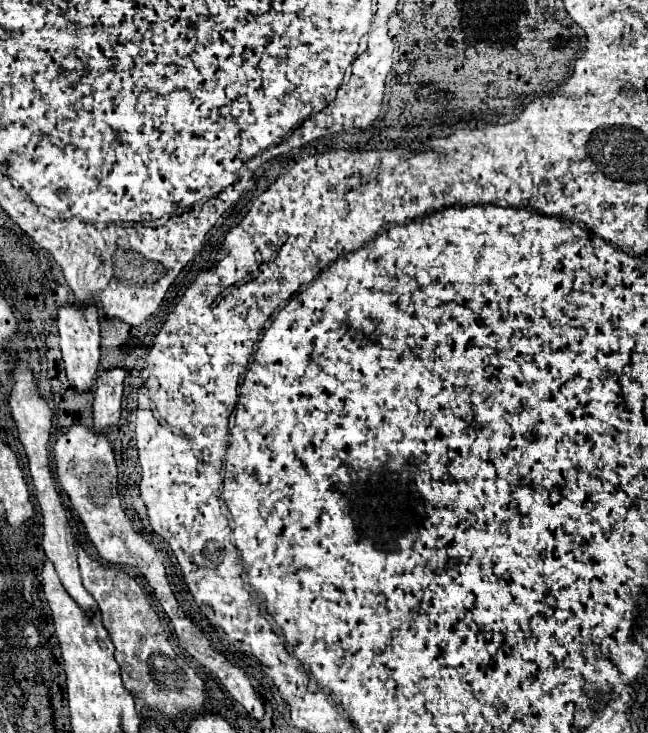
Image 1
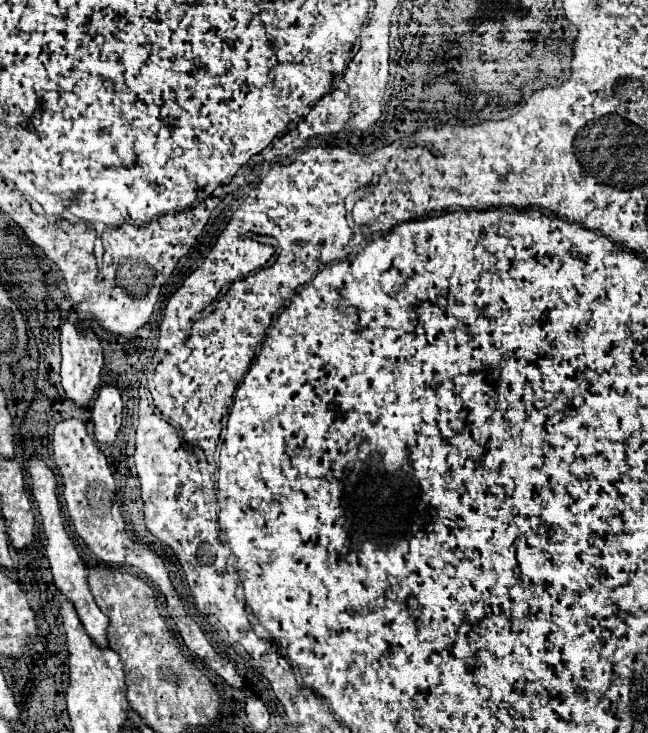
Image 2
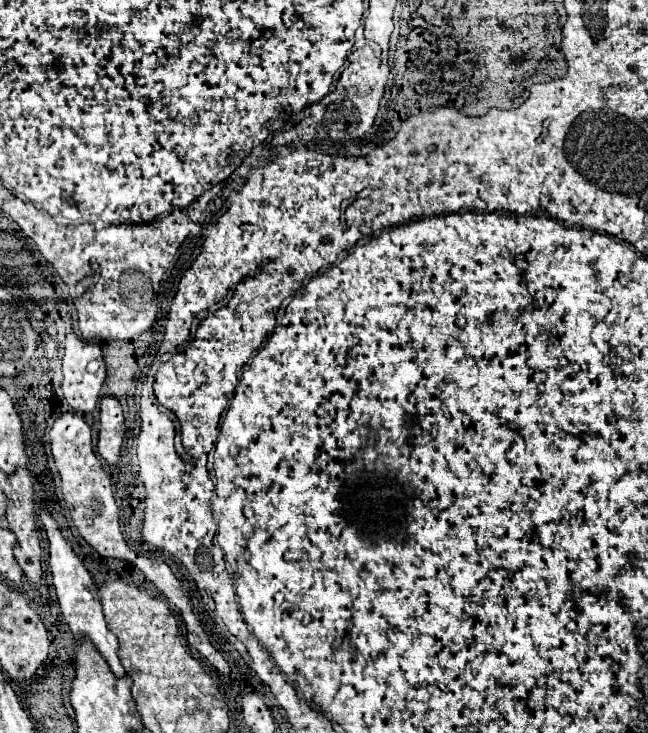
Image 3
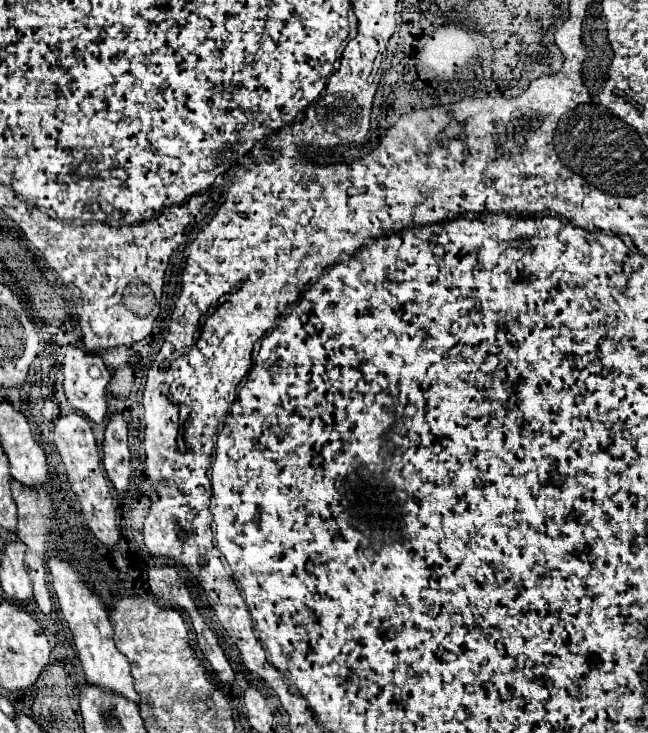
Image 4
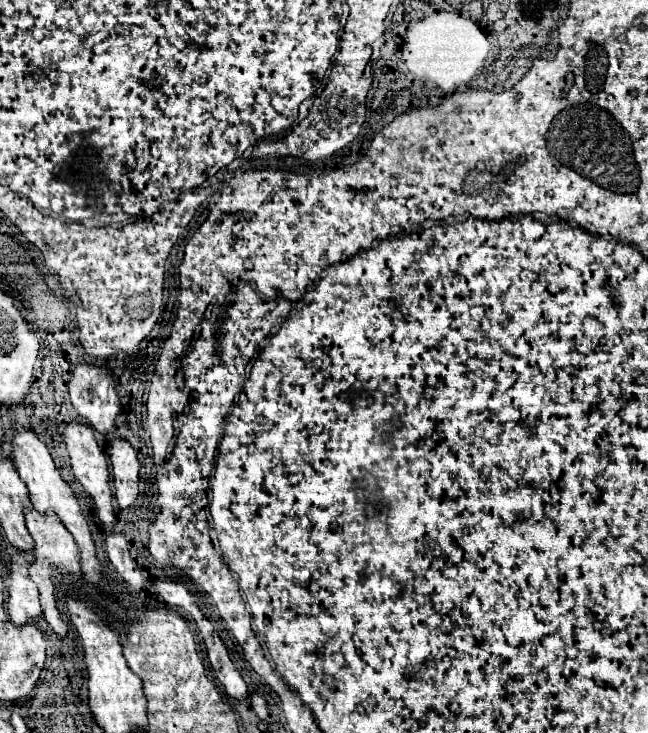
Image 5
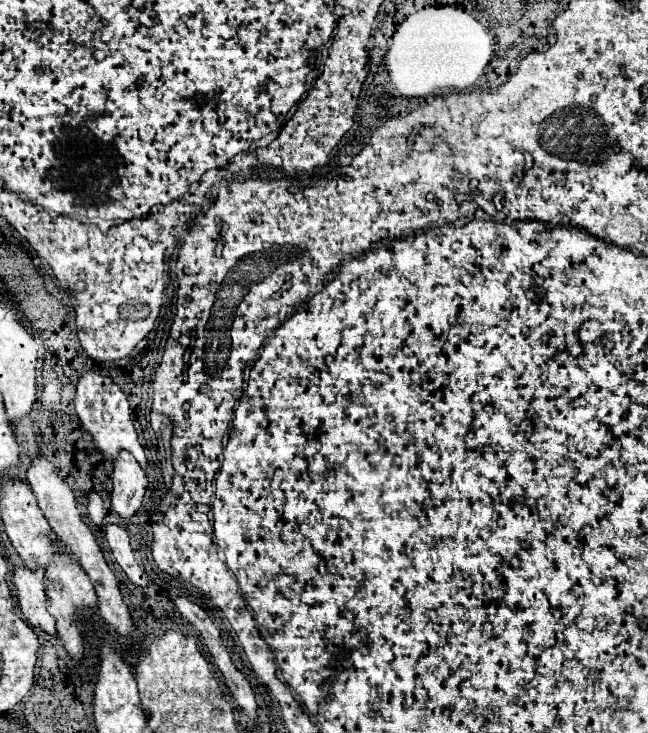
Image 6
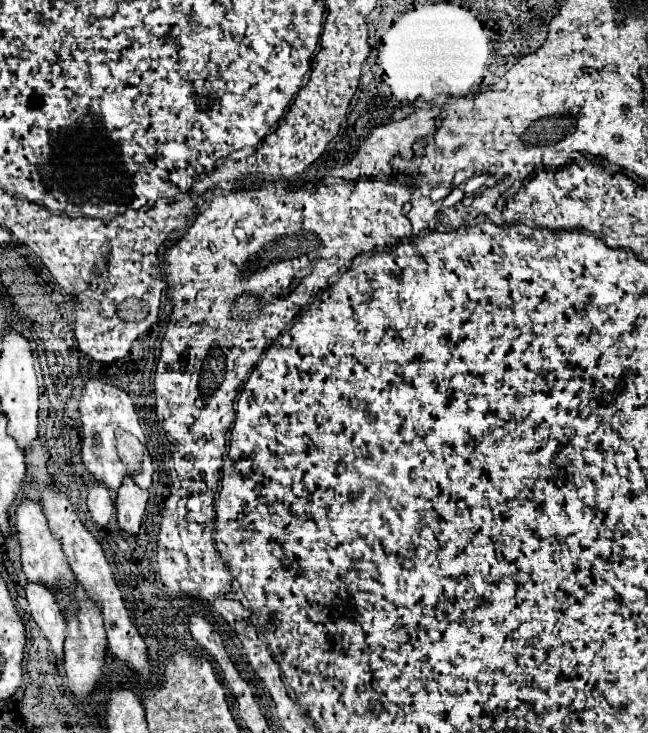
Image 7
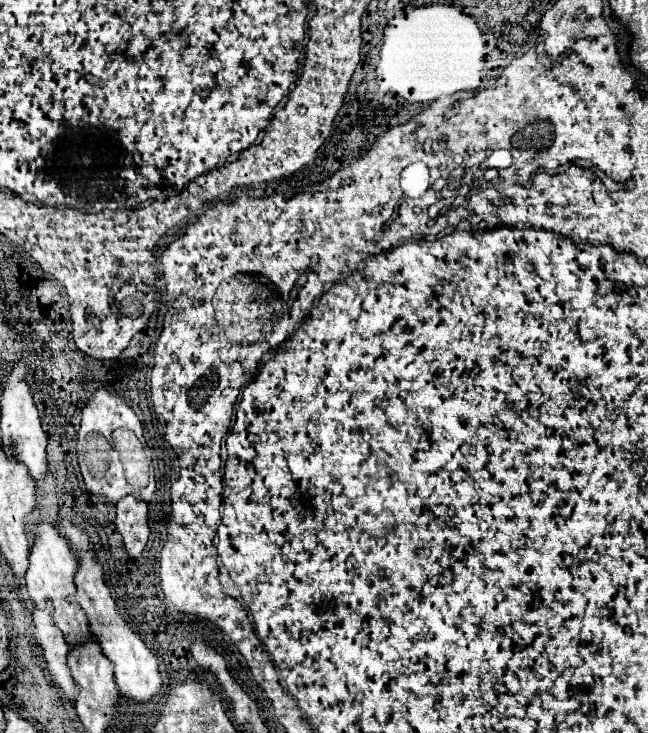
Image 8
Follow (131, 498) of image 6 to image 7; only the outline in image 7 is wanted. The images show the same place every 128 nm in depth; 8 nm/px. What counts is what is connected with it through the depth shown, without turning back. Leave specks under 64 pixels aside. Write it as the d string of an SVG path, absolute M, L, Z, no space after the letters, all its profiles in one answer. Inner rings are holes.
M126 476L116 492L116 502L114 502L118 524L124 532L138 534L146 502L148 502L148 490L142 490L140 486L134 484L130 476Z

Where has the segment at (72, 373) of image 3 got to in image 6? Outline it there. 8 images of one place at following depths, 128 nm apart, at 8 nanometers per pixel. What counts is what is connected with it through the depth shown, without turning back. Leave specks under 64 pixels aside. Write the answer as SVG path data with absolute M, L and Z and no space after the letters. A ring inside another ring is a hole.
M86 372L86 374L82 374L78 384L76 384L74 406L76 406L76 414L80 416L84 428L92 434L94 444L100 448L104 458L116 458L120 454L120 450L128 450L130 454L136 456L136 460L142 464L142 468L146 468L144 448L140 446L136 430L134 430L132 410L130 410L128 398L112 382L112 378L100 374L100 372Z

